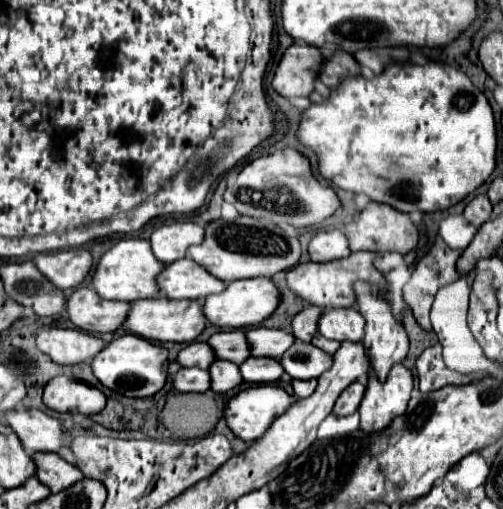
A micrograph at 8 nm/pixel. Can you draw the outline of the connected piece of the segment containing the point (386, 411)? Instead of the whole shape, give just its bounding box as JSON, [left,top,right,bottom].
[359,364,413,432]

